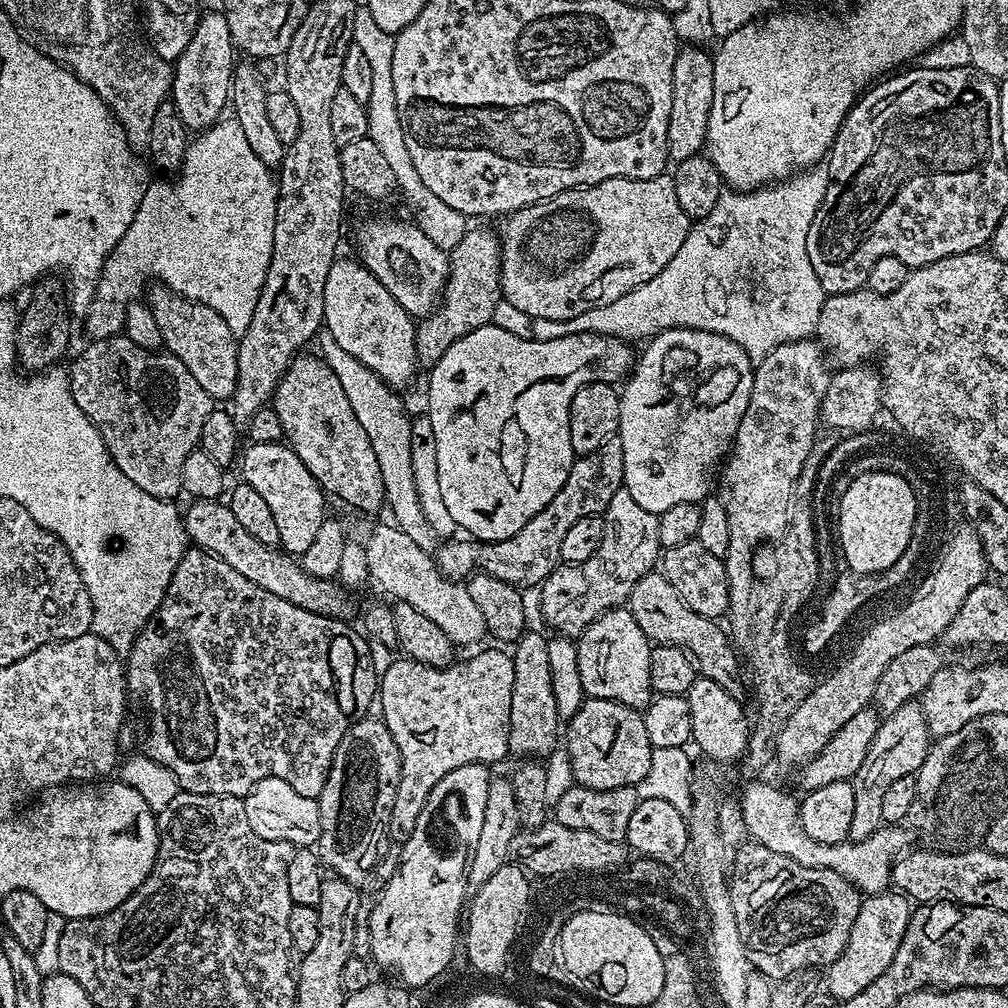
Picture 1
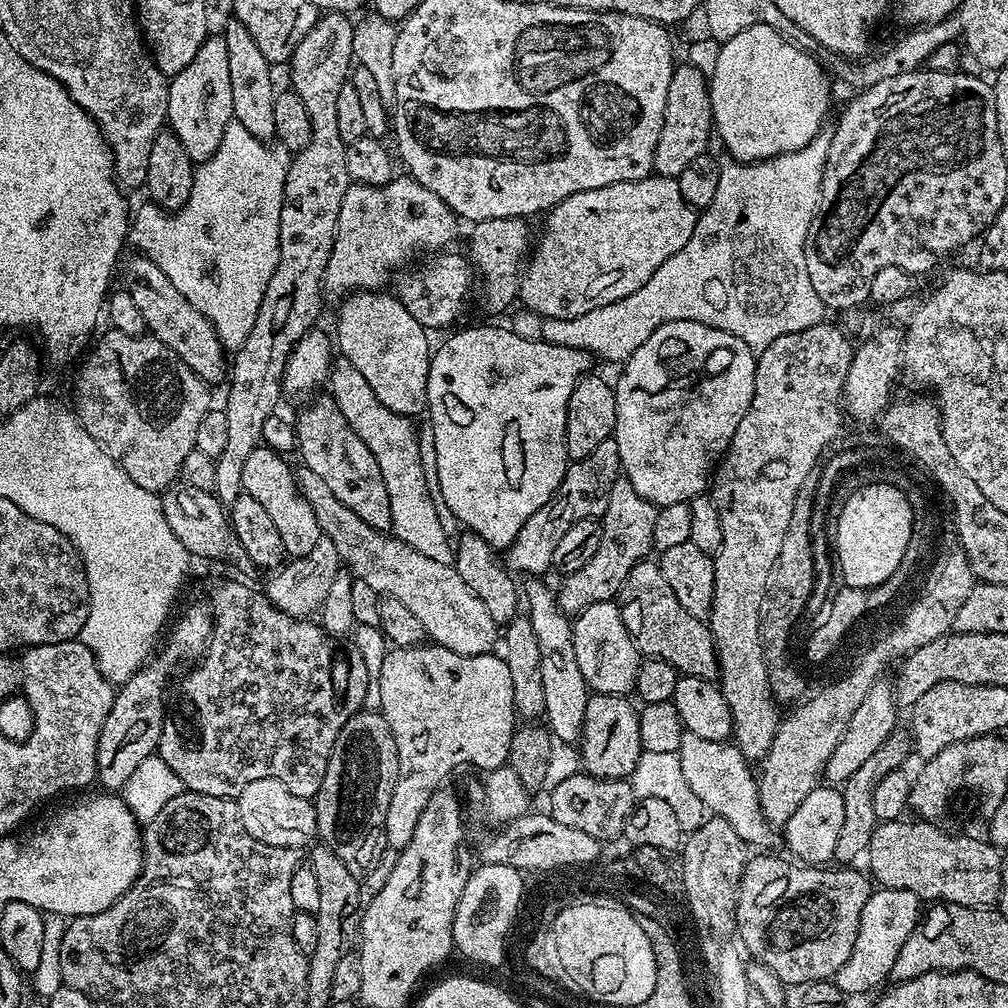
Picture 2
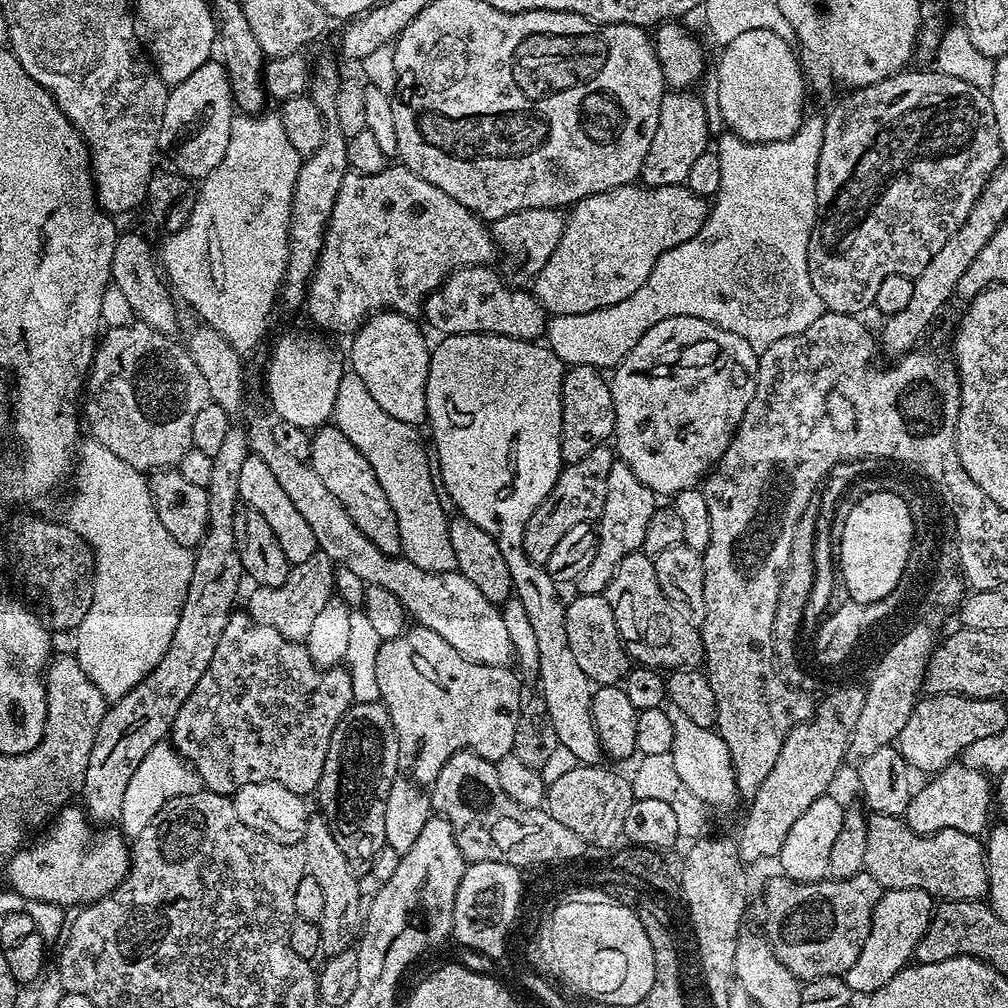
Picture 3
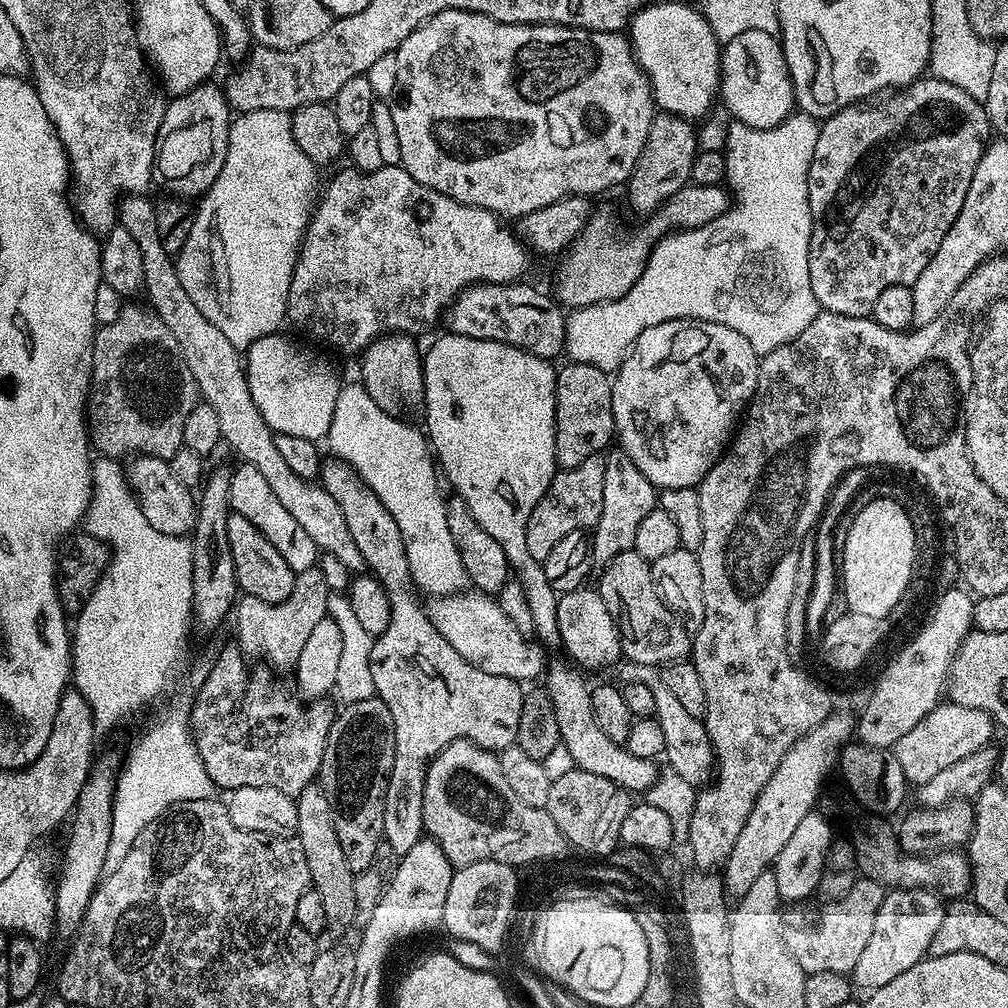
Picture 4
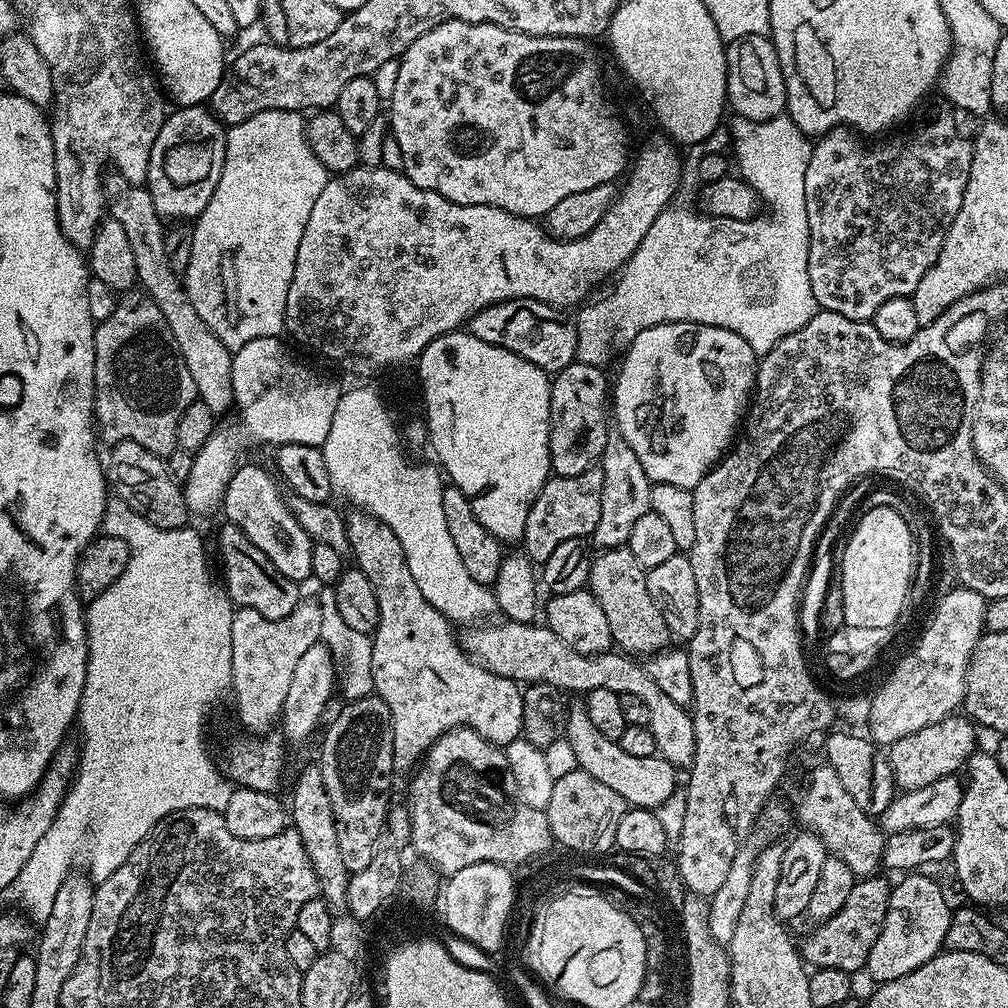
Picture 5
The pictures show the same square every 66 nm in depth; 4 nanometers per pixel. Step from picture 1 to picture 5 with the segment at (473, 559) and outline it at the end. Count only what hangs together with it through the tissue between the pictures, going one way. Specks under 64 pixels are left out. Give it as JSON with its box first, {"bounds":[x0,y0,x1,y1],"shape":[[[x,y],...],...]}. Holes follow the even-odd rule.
{"bounds":[522,466,603,566],"shape":[[[593,466],[582,470],[582,474],[553,475],[544,483],[534,506],[530,506],[522,541],[533,564],[543,566],[550,554],[554,554],[554,549],[562,542],[570,542],[570,538],[584,540],[591,537],[593,530],[598,526],[598,514],[602,514],[603,478],[599,466]]]}

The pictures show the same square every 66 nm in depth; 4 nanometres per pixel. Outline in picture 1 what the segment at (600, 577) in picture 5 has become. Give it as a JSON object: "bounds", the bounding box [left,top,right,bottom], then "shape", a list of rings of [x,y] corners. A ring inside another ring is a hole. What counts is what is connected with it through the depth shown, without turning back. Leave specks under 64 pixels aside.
{"bounds":[626,571,744,697],"shape":[[[663,571],[648,572],[634,586],[628,595],[626,605],[628,611],[634,614],[638,626],[642,626],[642,634],[653,645],[668,644],[671,648],[683,648],[694,661],[700,676],[718,682],[732,696],[743,697],[744,684],[740,681],[740,660],[728,641],[728,636],[719,628],[716,620],[706,618],[702,614],[694,614],[686,602],[682,602],[682,594],[670,586]]]}

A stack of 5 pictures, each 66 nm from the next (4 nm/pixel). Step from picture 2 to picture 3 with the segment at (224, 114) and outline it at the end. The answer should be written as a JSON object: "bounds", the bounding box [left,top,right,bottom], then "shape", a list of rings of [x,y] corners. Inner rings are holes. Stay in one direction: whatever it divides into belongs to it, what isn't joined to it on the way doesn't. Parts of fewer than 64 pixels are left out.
{"bounds":[160,58,234,182],"shape":[[[213,58],[202,66],[198,66],[198,70],[194,70],[194,74],[190,74],[190,78],[186,78],[186,82],[171,85],[166,98],[166,110],[162,114],[160,136],[167,143],[168,140],[172,143],[172,156],[176,159],[175,171],[181,172],[193,182],[203,181],[204,177],[211,174],[218,166],[218,162],[222,162],[222,158],[226,158],[226,146],[230,146],[230,126],[233,115],[234,105],[230,78],[219,59]]]}

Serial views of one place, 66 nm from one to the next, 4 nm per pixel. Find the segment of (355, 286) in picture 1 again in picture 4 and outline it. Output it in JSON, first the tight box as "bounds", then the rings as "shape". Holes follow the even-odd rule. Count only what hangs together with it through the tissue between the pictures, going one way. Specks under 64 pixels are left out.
{"bounds":[360,333,424,416],"shape":[[[389,333],[374,341],[361,353],[360,383],[382,410],[391,416],[410,416],[424,403],[424,368],[420,349],[405,333]]]}

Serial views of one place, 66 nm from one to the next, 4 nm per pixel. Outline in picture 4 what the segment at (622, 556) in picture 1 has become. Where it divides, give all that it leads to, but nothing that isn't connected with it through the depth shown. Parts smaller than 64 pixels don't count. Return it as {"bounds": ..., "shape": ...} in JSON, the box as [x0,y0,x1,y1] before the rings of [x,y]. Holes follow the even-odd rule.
{"bounds":[590,450,658,566],"shape":[[[623,450],[615,451],[609,451],[604,456],[606,479],[602,485],[602,518],[598,518],[590,536],[592,563],[596,566],[608,564],[618,554],[629,551],[642,518],[646,518],[646,514],[650,514],[650,510],[658,504],[658,489],[650,483],[646,474],[642,474],[642,470],[634,466],[634,462]]]}

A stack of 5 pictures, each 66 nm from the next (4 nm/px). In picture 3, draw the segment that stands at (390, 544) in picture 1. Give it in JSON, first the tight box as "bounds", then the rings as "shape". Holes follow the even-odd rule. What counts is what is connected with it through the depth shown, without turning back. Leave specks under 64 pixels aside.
{"bounds":[246,420,513,666],"shape":[[[256,420],[252,425],[247,425],[246,431],[249,449],[270,466],[270,470],[273,471],[274,478],[278,478],[278,484],[282,486],[282,490],[286,490],[286,494],[294,502],[294,506],[298,506],[298,512],[302,514],[302,518],[306,518],[310,530],[314,530],[317,549],[325,552],[332,559],[333,565],[346,570],[354,570],[354,574],[358,574],[358,578],[362,578],[365,585],[386,586],[386,590],[390,590],[390,594],[394,594],[394,598],[398,598],[398,602],[402,602],[405,612],[419,627],[434,630],[434,634],[438,634],[438,638],[450,642],[450,646],[454,646],[454,650],[458,650],[458,654],[462,654],[470,662],[498,666],[499,664],[507,665],[513,659],[510,634],[506,634],[506,622],[502,622],[501,609],[497,605],[491,604],[478,591],[478,586],[474,586],[474,582],[470,582],[470,578],[466,578],[461,572],[455,570],[427,572],[416,566],[414,562],[404,559],[403,555],[387,556],[382,554],[382,550],[378,550],[378,546],[374,546],[374,542],[370,542],[370,538],[366,538],[366,534],[362,534],[362,530],[358,530],[358,526],[354,526],[350,514],[346,514],[346,510],[338,502],[338,498],[334,498],[334,494],[330,494],[330,490],[326,490],[322,478],[318,478],[318,474],[314,474],[311,463],[286,454],[280,449],[278,442],[274,442],[271,423],[263,424],[262,421]]]}

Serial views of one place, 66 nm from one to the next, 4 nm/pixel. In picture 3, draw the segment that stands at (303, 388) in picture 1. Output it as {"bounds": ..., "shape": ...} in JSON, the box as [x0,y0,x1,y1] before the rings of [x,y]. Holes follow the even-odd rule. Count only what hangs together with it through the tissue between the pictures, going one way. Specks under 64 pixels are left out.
{"bounds":[310,426,402,556],"shape":[[[325,426],[315,429],[311,433],[312,455],[310,463],[314,474],[322,478],[322,483],[334,498],[350,514],[354,526],[382,550],[382,554],[387,556],[399,556],[402,549],[400,546],[400,527],[398,518],[394,514],[394,506],[390,506],[390,498],[386,498],[386,490],[382,490],[382,482],[378,482],[378,474],[374,474],[374,466],[362,458],[358,446],[342,434],[342,430],[335,426]]]}

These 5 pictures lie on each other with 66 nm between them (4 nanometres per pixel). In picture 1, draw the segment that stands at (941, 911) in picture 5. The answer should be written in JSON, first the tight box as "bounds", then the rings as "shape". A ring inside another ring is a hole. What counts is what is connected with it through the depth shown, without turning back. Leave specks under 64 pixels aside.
{"bounds":[826,890,913,1002],"shape":[[[896,890],[868,894],[861,899],[858,918],[854,918],[850,938],[842,954],[838,954],[836,961],[826,969],[826,990],[835,1000],[843,1002],[854,998],[854,994],[862,994],[862,990],[866,990],[866,986],[870,986],[870,982],[874,982],[874,978],[881,976],[882,970],[890,966],[894,953],[902,943],[902,934],[906,934],[906,926],[913,911],[909,897]]]}

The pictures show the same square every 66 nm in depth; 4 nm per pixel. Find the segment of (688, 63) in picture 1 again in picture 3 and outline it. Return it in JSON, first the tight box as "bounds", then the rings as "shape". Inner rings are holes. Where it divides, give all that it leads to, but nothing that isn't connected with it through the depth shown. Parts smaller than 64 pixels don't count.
{"bounds":[639,90,710,188],"shape":[[[668,90],[665,91],[662,98],[662,110],[658,114],[658,130],[654,130],[654,142],[650,142],[650,151],[646,154],[646,162],[642,166],[639,179],[643,181],[647,187],[657,188],[658,186],[674,186],[675,184],[684,184],[690,174],[690,166],[693,164],[701,154],[709,151],[710,140],[708,144],[708,108],[704,105],[704,100],[700,96],[695,96],[695,91],[692,90]]]}

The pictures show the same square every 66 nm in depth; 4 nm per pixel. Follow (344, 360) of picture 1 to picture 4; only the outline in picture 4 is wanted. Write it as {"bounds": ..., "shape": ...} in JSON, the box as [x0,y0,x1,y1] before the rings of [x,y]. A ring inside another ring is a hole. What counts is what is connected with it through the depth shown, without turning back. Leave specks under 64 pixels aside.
{"bounds":[326,382,468,598],"shape":[[[354,382],[349,388],[347,385],[340,389],[326,444],[332,447],[331,455],[349,464],[363,478],[366,486],[370,486],[370,490],[378,494],[382,506],[386,506],[386,510],[394,514],[394,522],[398,522],[398,530],[402,530],[402,542],[406,542],[406,558],[410,562],[413,585],[416,585],[421,593],[429,592],[427,595],[432,598],[451,596],[468,584],[468,576],[464,572],[458,546],[454,546],[454,538],[450,535],[450,525],[446,522],[446,496],[440,493],[441,477],[438,475],[433,449],[425,433],[421,429],[419,432],[418,429],[411,428],[407,422],[407,419],[391,416],[382,410],[374,399],[370,398],[363,385]]]}

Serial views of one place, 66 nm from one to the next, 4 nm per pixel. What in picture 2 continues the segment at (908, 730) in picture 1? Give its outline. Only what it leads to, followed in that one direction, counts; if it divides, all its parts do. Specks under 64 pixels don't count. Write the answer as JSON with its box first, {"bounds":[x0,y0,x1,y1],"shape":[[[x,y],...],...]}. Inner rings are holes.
{"bounds":[834,732,910,862],"shape":[[[893,732],[890,738],[886,738],[886,742],[882,742],[882,746],[878,746],[878,750],[874,750],[874,754],[870,754],[867,762],[860,769],[854,770],[852,777],[844,781],[842,791],[846,802],[846,822],[842,822],[842,830],[838,833],[838,846],[834,846],[834,857],[837,861],[856,862],[852,860],[858,859],[859,856],[861,859],[867,853],[870,838],[878,823],[874,814],[872,792],[876,784],[886,778],[886,774],[897,771],[903,765],[900,763],[907,758],[908,752],[910,756],[910,740],[905,733],[903,736],[902,732]]]}

